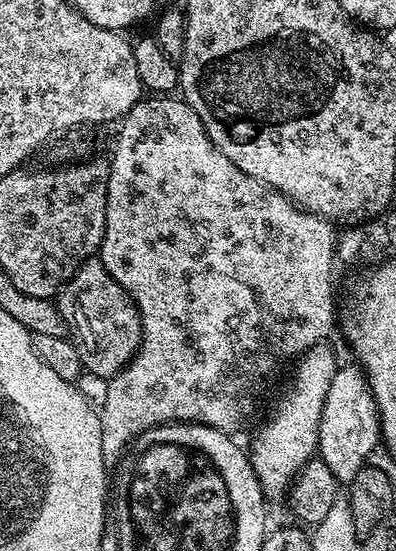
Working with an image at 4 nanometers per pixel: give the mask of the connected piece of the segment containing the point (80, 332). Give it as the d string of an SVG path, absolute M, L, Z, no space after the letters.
M101 256L89 257L58 290L56 304L72 327L72 340L78 346L83 370L101 379L115 377L142 346L142 320L132 298L108 275Z

